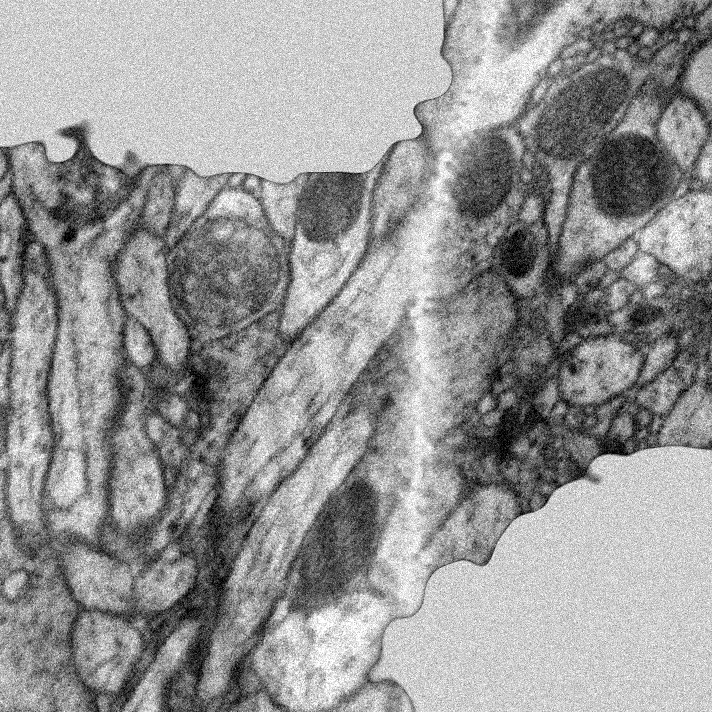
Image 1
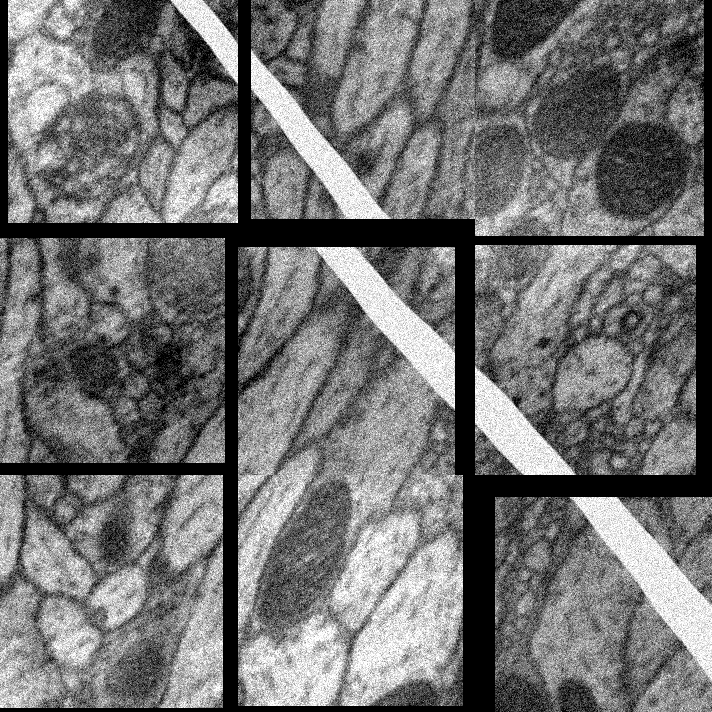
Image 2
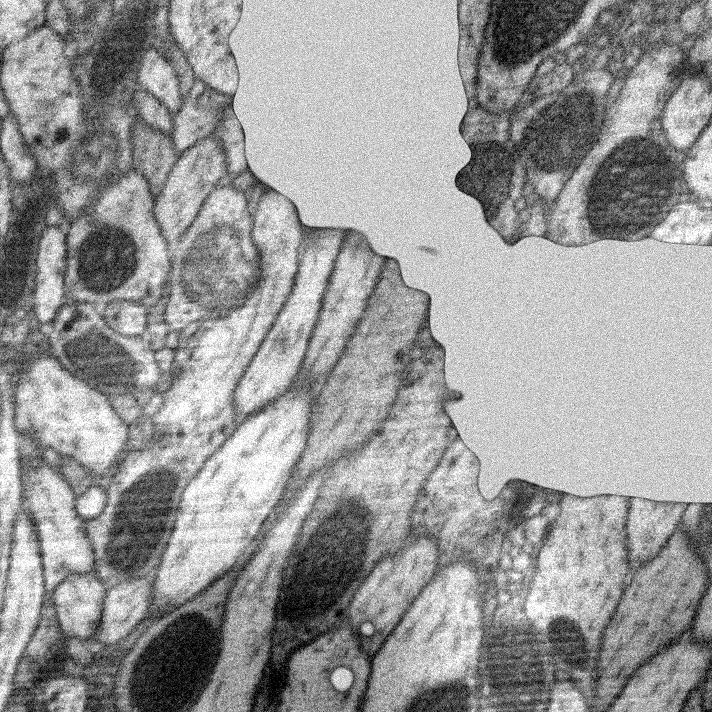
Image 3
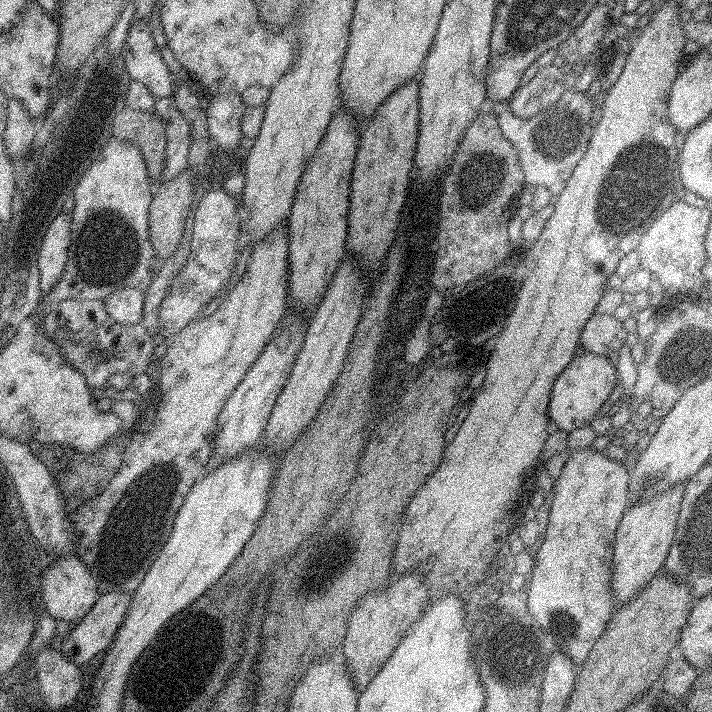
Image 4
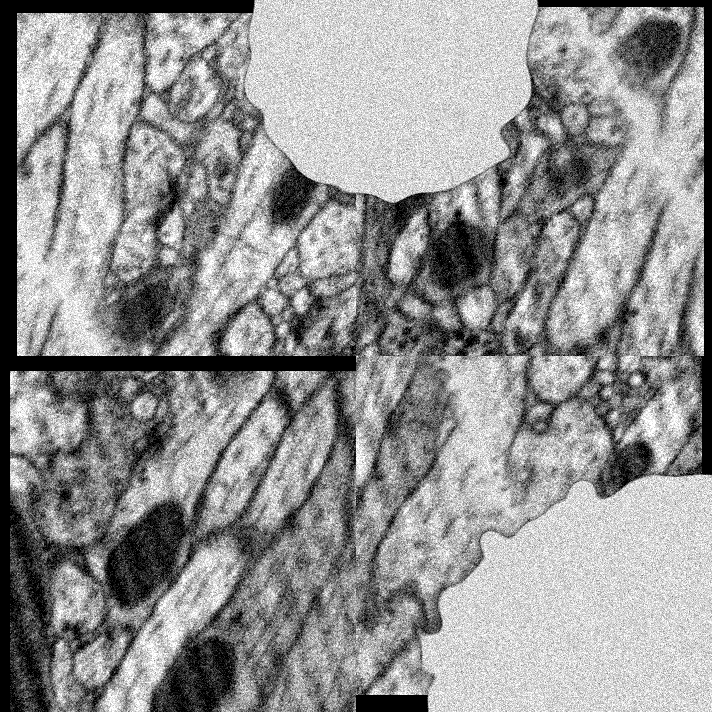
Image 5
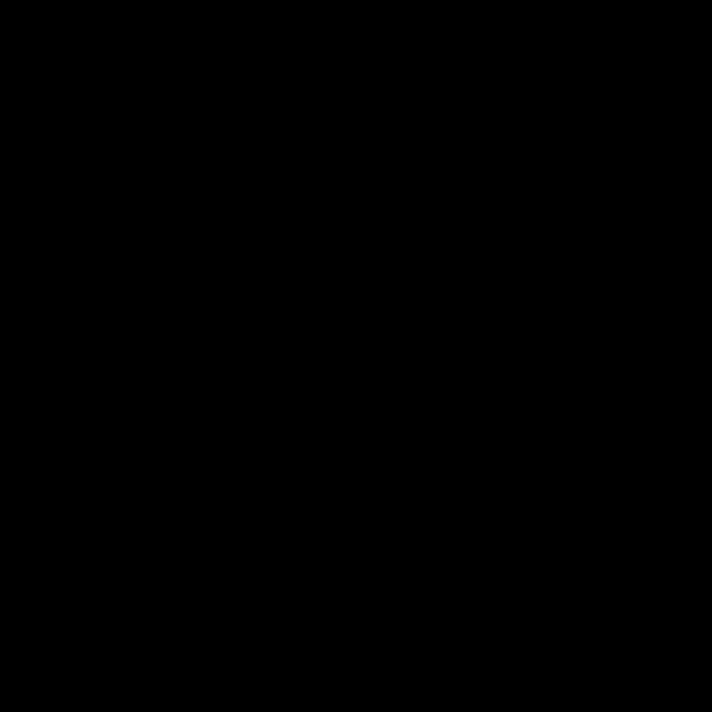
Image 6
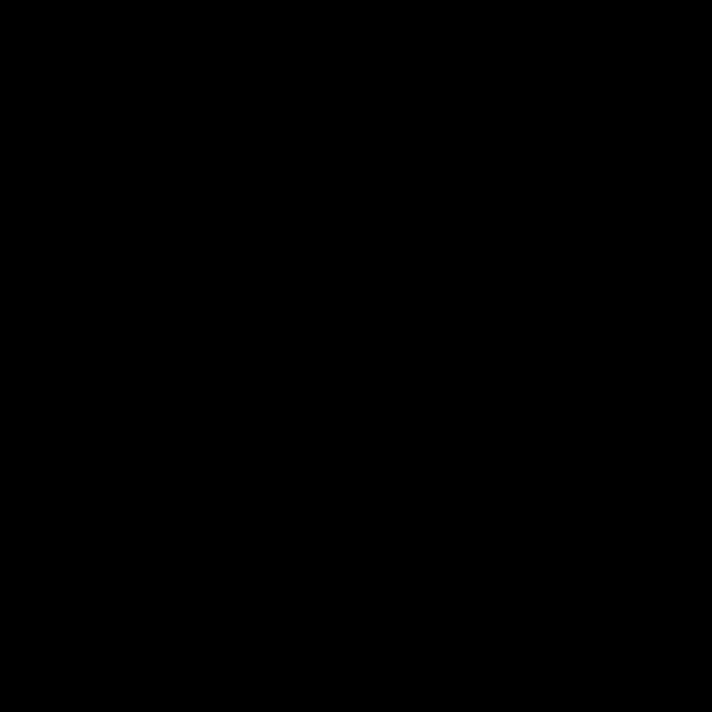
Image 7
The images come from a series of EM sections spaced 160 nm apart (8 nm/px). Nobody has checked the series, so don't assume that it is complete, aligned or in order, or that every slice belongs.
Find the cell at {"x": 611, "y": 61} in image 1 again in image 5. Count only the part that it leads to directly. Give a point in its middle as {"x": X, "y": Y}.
{"x": 217, "y": 144}

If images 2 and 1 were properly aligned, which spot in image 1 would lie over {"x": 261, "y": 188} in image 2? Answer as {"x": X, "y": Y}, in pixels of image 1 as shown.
{"x": 256, "y": 207}

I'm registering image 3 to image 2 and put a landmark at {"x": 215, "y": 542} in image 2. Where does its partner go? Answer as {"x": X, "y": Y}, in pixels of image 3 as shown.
{"x": 242, "y": 536}

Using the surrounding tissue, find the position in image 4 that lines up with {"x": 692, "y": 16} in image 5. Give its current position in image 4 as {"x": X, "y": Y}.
{"x": 350, "y": 19}

